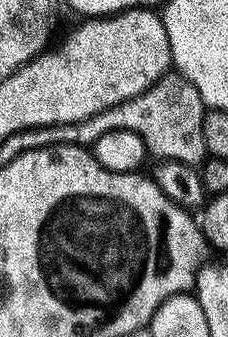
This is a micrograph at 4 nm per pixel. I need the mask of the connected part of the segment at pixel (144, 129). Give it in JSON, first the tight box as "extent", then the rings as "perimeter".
{"extent":[124,76,207,166],"perimeter":[[[166,76],[150,86],[145,92],[132,100],[124,102],[124,128],[137,133],[145,141],[145,148],[162,162],[181,161],[185,165],[196,166],[207,157],[205,140],[203,139],[203,119],[207,106],[201,100],[199,91],[190,81],[180,76]]]}

